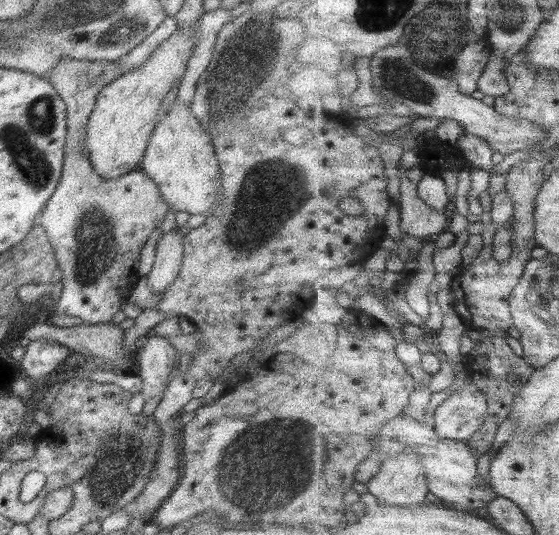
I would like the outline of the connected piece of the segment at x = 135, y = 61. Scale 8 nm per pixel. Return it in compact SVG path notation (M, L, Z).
M168 16L148 37L144 38L140 45L137 45L130 53L117 61L85 61L63 57L59 61L59 65L47 77L66 104L69 131L62 177L54 190L54 195L46 203L46 209L42 213L42 223L40 223L53 247L56 260L63 274L61 282L64 289L59 303L56 304L55 311L58 315L80 317L84 324L112 323L113 315L121 310L122 304L126 302L140 279L138 266L140 265L141 250L150 234L158 225L162 224L170 211L170 207L163 200L156 182L142 169L136 169L111 180L105 180L101 175L98 175L90 163L85 141L87 121L96 104L95 99L100 88L111 83L121 73L126 73L126 71L144 63L150 54L156 51L177 29L176 18Z

